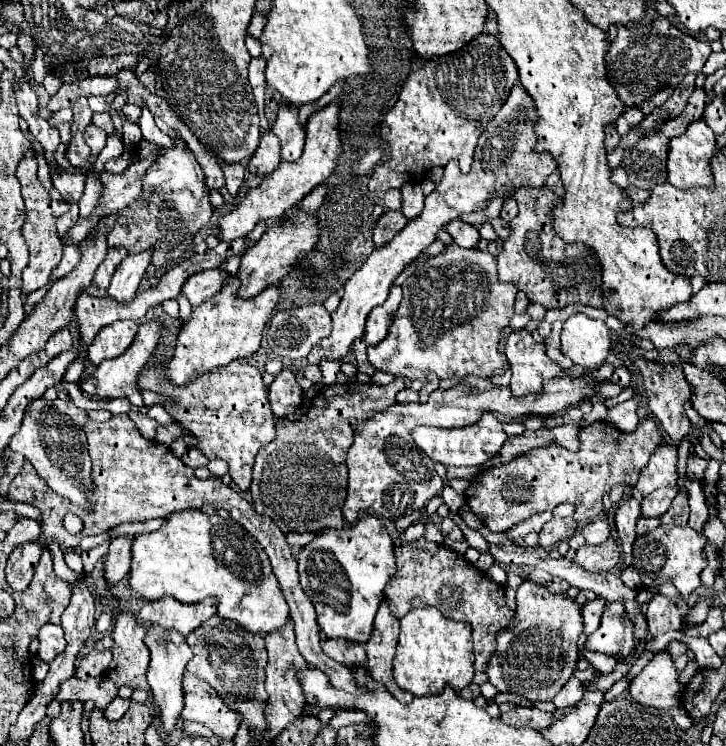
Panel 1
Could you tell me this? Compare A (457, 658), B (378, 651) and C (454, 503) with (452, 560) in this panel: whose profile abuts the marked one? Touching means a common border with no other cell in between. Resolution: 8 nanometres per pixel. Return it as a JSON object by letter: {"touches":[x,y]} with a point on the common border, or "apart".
{"A":{"touches":[450,619]},"B":{"touches":[390,608]},"C":"apart"}

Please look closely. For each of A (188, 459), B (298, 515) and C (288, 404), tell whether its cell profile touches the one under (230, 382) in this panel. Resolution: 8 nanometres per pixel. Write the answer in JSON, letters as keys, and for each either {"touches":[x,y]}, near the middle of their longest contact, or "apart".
{"A":{"touches":[203,454]},"B":{"touches":[258,452]},"C":{"touches":[269,404]}}

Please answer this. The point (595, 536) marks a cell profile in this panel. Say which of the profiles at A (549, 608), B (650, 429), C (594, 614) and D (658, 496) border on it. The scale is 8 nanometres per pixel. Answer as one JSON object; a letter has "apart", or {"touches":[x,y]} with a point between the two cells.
{"A":"apart","B":{"touches":[592,521]},"C":"apart","D":"apart"}

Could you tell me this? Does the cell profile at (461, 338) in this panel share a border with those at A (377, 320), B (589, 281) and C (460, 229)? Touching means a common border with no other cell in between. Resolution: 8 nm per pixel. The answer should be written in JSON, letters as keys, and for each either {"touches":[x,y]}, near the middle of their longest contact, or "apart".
{"A":{"touches":[393,319]},"B":{"touches":[503,281]},"C":{"touches":[463,247]}}

